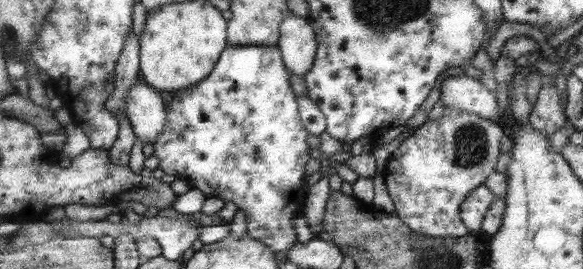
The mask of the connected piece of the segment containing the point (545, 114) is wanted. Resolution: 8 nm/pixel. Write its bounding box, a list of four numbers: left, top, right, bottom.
[529,80,567,135]

